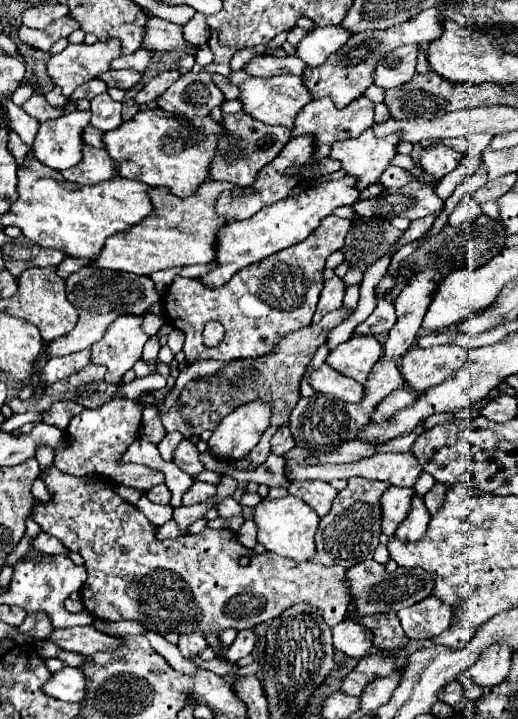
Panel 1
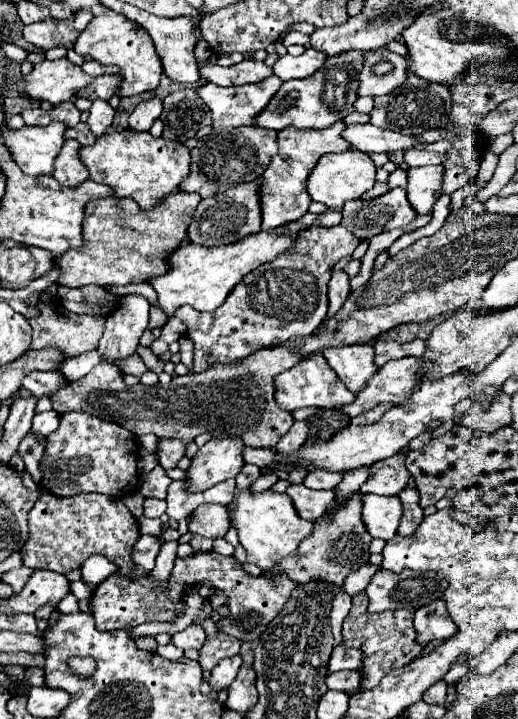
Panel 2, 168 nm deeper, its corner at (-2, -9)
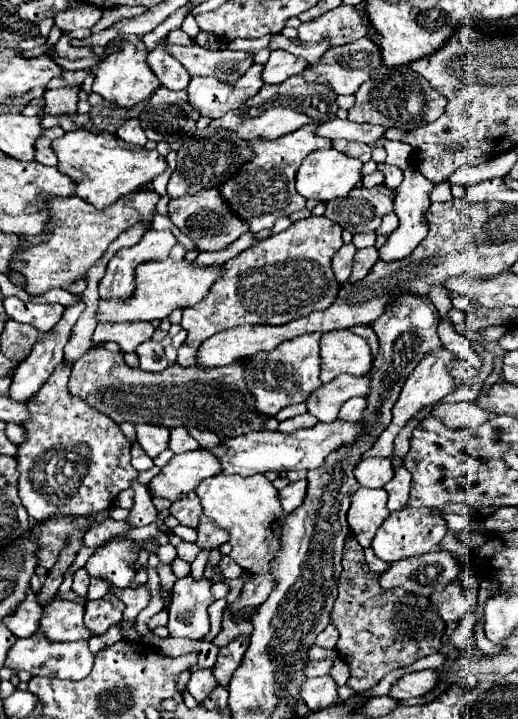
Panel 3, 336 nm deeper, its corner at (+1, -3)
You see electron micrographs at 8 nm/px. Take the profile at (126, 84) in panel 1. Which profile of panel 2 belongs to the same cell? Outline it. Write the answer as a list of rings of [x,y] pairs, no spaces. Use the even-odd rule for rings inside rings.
[[[107,75],[107,77],[95,77],[93,85],[87,85],[87,89],[81,89],[81,93],[77,93],[79,97],[89,97],[89,99],[111,99],[117,93],[117,81],[119,75]]]

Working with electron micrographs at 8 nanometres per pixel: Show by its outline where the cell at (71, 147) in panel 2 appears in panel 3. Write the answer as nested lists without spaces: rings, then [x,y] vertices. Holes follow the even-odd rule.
[[[52,127],[52,129],[44,129],[42,135],[36,139],[34,143],[34,159],[42,165],[56,165],[56,159],[54,159],[54,151],[50,149],[50,143],[64,135],[62,127]]]

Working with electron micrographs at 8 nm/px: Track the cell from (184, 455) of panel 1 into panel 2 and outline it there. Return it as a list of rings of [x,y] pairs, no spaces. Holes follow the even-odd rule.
[[[159,439],[157,459],[165,469],[175,469],[183,457],[185,457],[185,443],[177,439]]]

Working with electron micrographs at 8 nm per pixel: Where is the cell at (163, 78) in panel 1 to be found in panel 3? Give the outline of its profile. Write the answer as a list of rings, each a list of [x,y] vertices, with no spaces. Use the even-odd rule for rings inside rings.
[[[130,119],[130,121],[126,121],[118,131],[116,131],[116,135],[118,135],[118,139],[122,139],[122,141],[126,141],[126,143],[132,143],[132,145],[140,145],[140,147],[144,147],[146,145],[146,133],[142,131],[142,127],[140,127],[140,123],[138,123],[138,119]]]

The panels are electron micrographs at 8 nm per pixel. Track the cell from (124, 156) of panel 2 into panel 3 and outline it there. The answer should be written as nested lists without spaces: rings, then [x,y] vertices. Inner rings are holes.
[[[78,129],[64,133],[60,139],[54,139],[52,149],[58,157],[58,171],[68,175],[76,183],[74,195],[88,201],[96,209],[104,209],[120,197],[134,193],[142,183],[152,181],[156,175],[166,171],[166,159],[158,151],[126,145],[122,143],[122,139],[110,133],[92,133]]]

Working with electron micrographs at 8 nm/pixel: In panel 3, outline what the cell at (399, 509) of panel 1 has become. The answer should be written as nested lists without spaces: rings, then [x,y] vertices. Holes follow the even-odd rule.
[[[358,489],[352,495],[348,509],[348,525],[356,541],[360,541],[364,549],[371,546],[374,533],[384,523],[386,515],[390,515],[386,499],[388,495],[384,489]]]

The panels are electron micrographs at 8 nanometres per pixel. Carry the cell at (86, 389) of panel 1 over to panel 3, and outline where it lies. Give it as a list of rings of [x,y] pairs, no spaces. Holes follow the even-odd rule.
[[[94,347],[74,363],[68,389],[72,395],[78,395],[116,423],[154,423],[164,427],[194,425],[222,437],[236,437],[262,429],[266,419],[262,415],[258,417],[254,411],[254,399],[248,395],[244,383],[242,361],[232,363],[230,367],[214,367],[210,371],[194,371],[194,367],[184,369],[174,363],[160,373],[148,373],[142,369],[130,369],[124,363],[122,353]]]

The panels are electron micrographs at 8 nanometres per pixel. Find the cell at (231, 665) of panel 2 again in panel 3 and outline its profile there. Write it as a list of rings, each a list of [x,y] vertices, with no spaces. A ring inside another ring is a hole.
[[[202,669],[202,671],[192,671],[192,677],[190,677],[190,681],[188,681],[188,693],[198,701],[198,703],[202,703],[206,697],[208,697],[208,693],[212,691],[212,687],[216,687],[216,679],[214,679],[214,675],[212,675],[212,671],[210,669]]]

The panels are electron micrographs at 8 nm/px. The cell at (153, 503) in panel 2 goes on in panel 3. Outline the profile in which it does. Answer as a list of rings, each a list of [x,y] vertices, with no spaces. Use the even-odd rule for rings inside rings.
[[[136,479],[130,483],[132,491],[134,491],[134,507],[130,509],[128,517],[126,517],[126,523],[130,527],[142,527],[142,525],[150,525],[150,523],[156,523],[158,521],[158,513],[152,505],[152,499],[150,499],[150,493],[146,491],[146,485],[138,483]]]

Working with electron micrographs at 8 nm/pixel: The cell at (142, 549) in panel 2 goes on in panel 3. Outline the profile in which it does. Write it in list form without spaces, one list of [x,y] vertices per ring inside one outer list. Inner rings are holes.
[[[112,539],[88,559],[86,571],[92,577],[114,583],[116,587],[128,587],[134,579],[134,563],[138,561],[138,547],[132,539]]]

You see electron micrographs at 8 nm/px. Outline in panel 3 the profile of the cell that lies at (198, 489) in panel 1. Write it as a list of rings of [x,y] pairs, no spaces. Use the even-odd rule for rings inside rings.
[[[202,517],[200,525],[198,525],[198,541],[196,541],[196,545],[202,547],[202,549],[218,549],[226,541],[230,541],[230,533],[216,527],[214,521]]]

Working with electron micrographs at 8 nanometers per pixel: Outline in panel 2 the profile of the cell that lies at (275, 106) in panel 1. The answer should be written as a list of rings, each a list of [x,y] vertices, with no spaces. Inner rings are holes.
[[[267,77],[261,83],[241,87],[219,87],[207,83],[199,87],[201,99],[209,105],[215,129],[253,125],[255,117],[269,105],[273,95],[281,89],[279,77]]]

